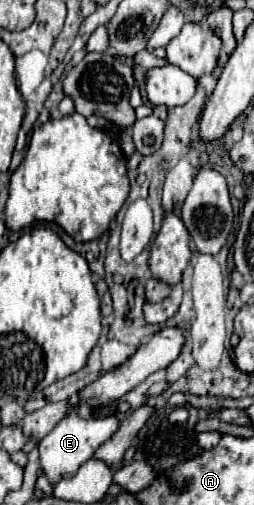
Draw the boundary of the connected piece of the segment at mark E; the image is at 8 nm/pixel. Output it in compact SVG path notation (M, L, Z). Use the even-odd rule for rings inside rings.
M76 413L66 415L38 445L44 475L52 483L58 483L64 477L72 477L80 469L80 465L92 459L96 449L104 445L118 431L118 427L120 423L115 416L102 417L102 419L82 419Z

